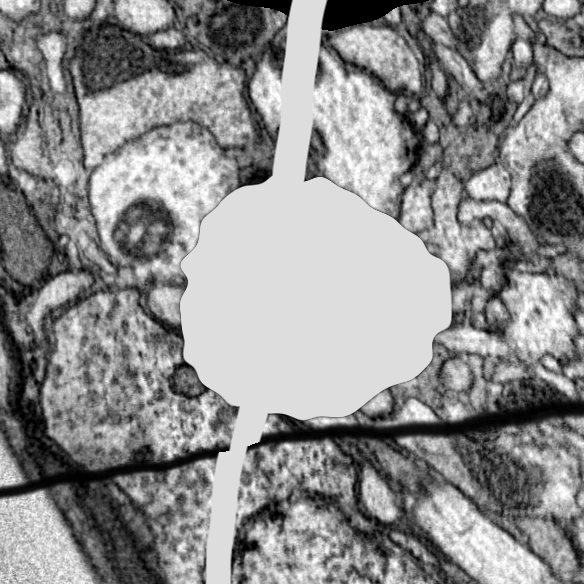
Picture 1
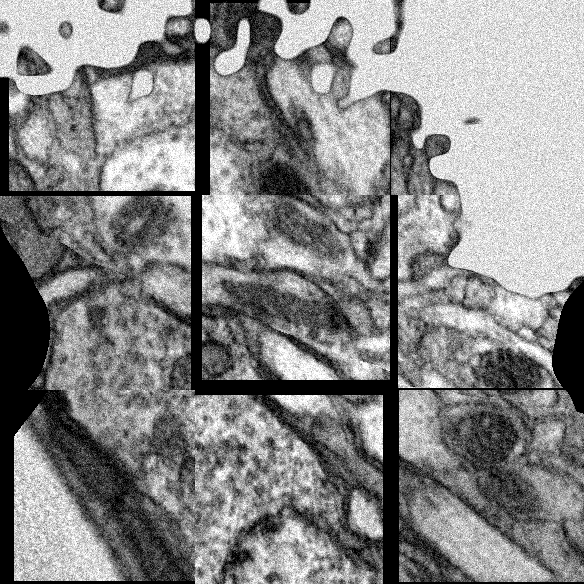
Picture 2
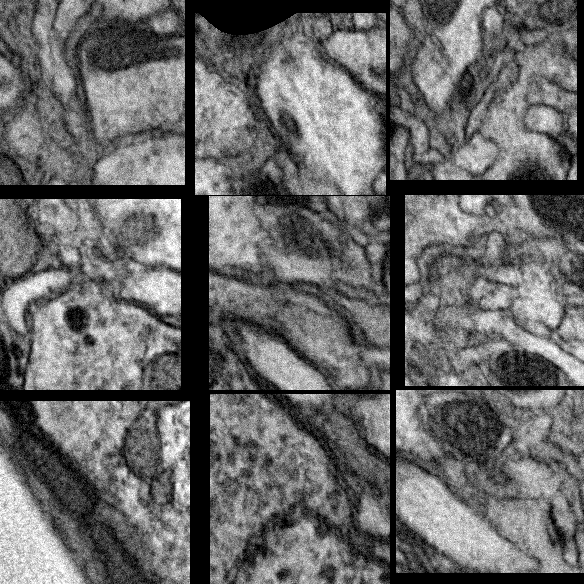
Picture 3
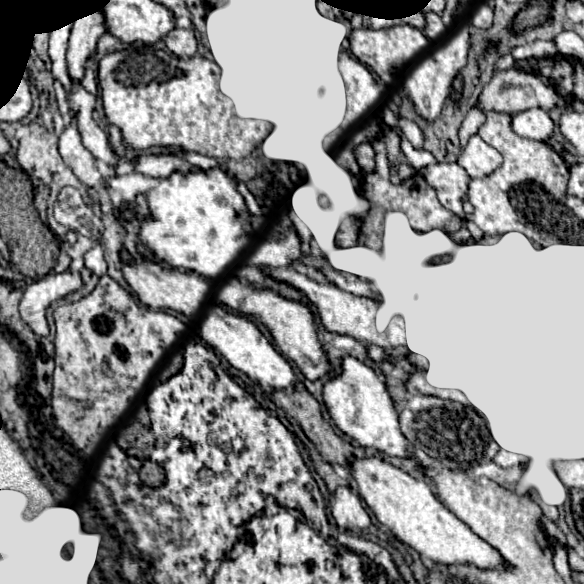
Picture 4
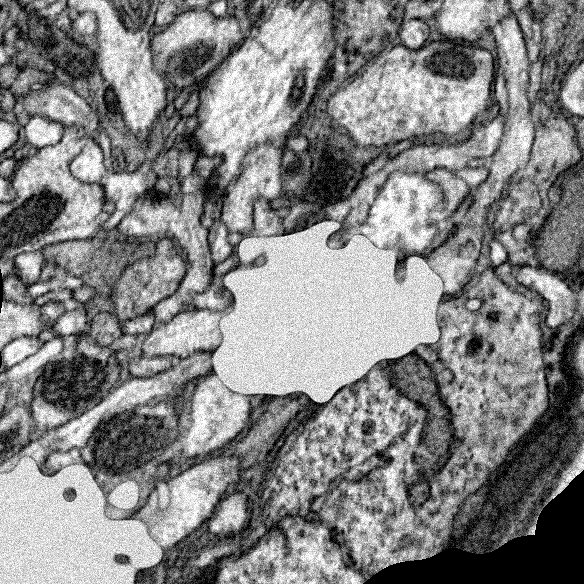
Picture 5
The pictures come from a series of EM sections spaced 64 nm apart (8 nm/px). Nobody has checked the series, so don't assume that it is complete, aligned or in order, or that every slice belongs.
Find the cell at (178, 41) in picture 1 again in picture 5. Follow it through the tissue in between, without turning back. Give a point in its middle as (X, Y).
(414, 34)

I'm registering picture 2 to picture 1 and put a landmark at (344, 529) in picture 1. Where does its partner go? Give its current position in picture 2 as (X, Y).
(333, 544)

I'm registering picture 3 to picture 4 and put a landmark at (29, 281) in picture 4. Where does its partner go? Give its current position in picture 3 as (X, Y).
(7, 279)

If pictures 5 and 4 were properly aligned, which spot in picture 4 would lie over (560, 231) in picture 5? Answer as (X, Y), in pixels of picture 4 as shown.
(29, 236)

